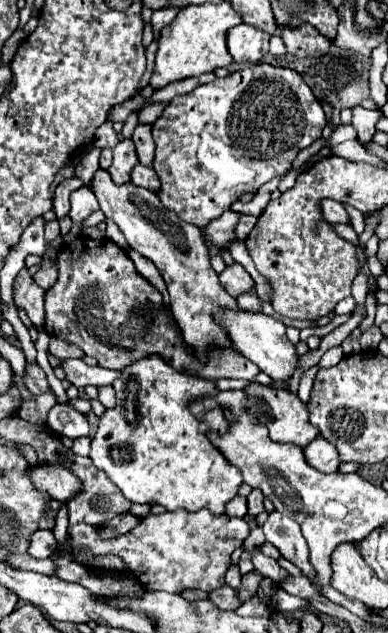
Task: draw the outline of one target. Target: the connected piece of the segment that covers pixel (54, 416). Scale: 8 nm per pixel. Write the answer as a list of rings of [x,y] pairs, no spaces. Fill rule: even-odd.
[[[57,403],[48,412],[47,424],[53,432],[70,439],[88,436],[90,433],[87,418],[82,413],[64,404]]]

